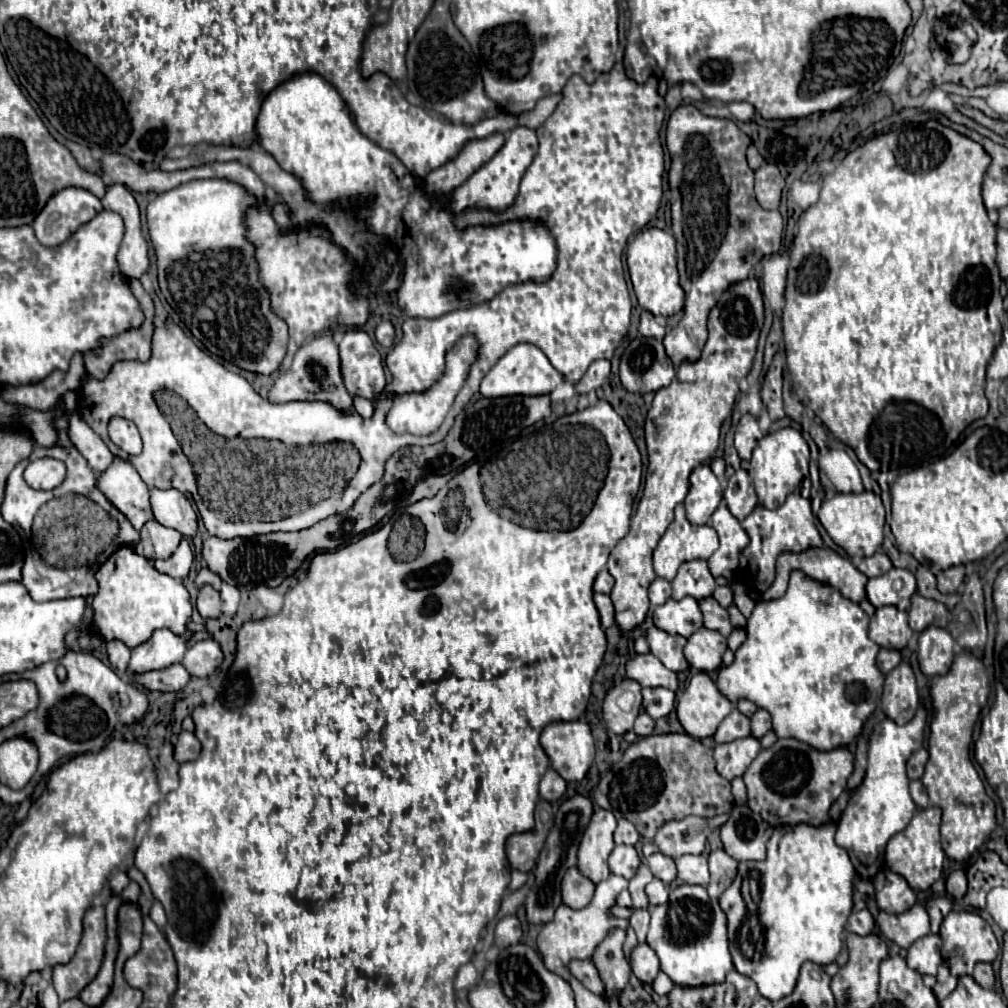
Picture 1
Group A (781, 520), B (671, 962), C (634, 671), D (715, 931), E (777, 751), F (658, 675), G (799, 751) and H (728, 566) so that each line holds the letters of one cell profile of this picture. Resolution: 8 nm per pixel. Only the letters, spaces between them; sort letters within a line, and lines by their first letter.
A
B D
C F
E G
H

